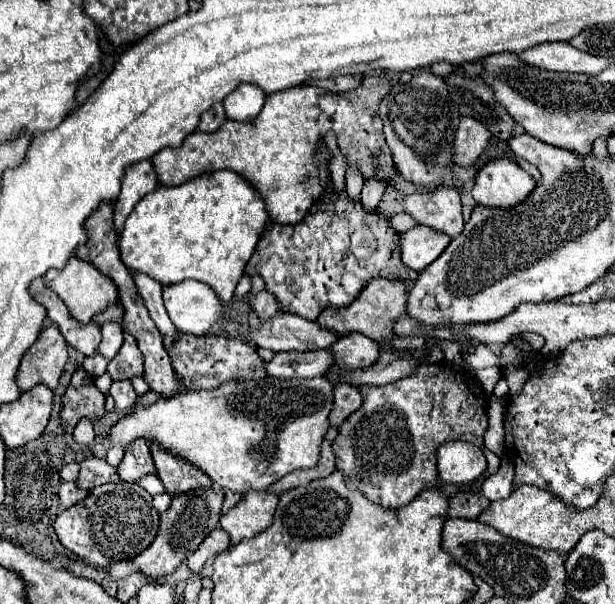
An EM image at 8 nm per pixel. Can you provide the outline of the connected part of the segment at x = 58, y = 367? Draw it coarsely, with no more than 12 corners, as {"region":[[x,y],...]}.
{"region":[[49,324],[19,366],[19,388],[51,390],[69,360],[67,342]]}

